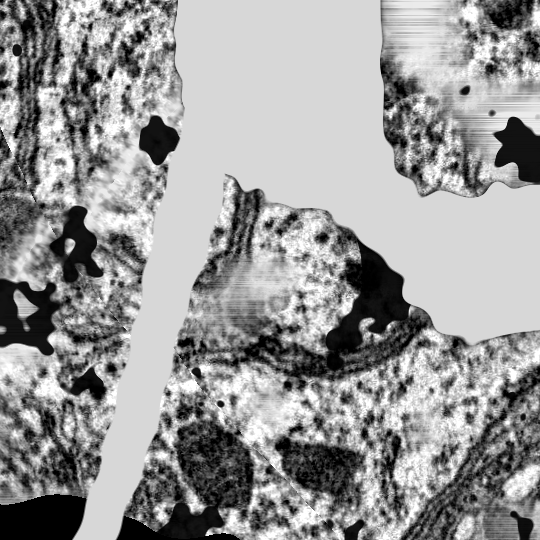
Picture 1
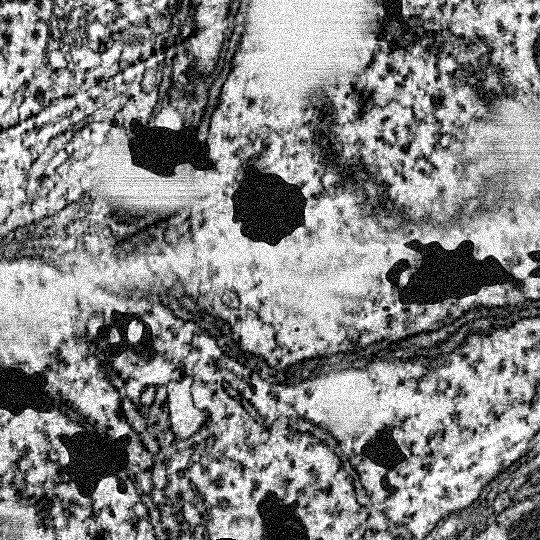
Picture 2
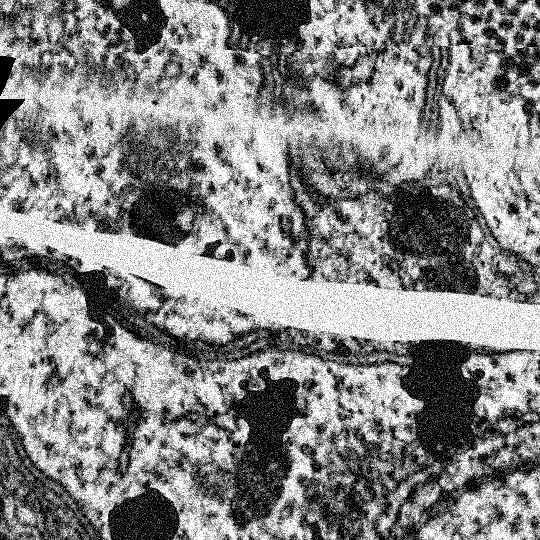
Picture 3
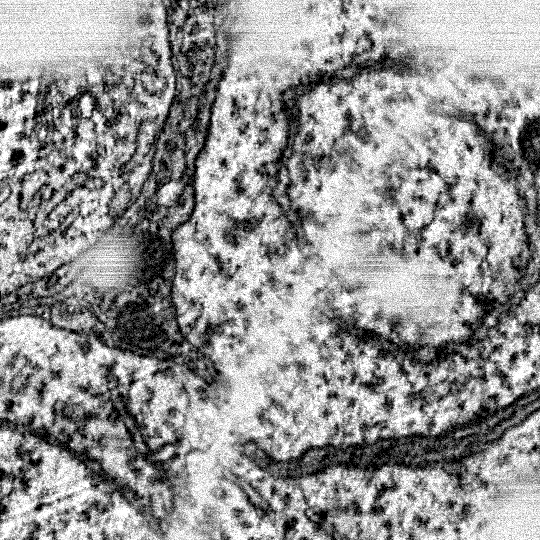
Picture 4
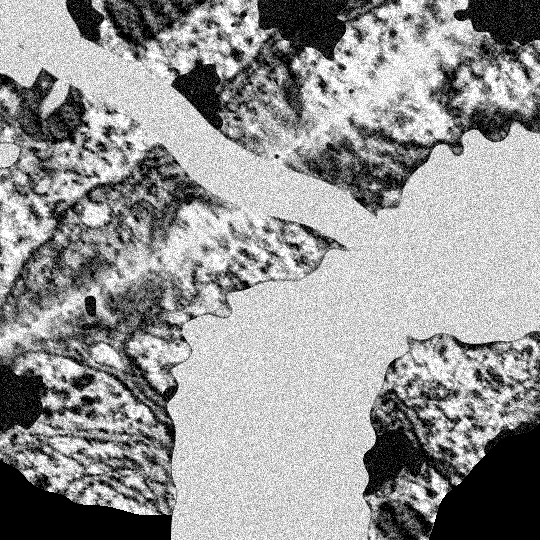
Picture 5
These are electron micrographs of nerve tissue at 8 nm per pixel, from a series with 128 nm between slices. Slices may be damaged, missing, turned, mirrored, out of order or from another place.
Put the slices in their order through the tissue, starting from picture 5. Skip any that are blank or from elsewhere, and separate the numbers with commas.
5, 1, 3, 2, 4

